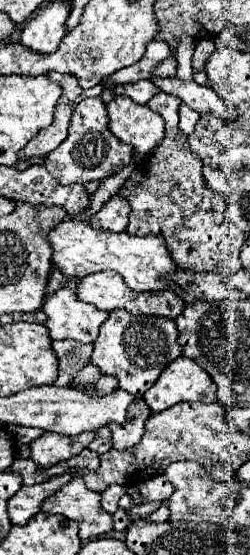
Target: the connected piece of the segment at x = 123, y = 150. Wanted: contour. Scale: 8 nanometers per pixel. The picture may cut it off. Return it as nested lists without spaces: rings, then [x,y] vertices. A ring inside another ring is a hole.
[[[85,98],[77,104],[73,112],[69,136],[61,142],[59,148],[55,148],[45,158],[45,168],[49,170],[49,174],[53,174],[59,180],[59,184],[73,184],[73,182],[85,184],[91,180],[109,178],[111,174],[119,172],[131,162],[131,156],[133,156],[133,146],[119,144],[119,140],[109,130],[109,116],[103,100]]]

